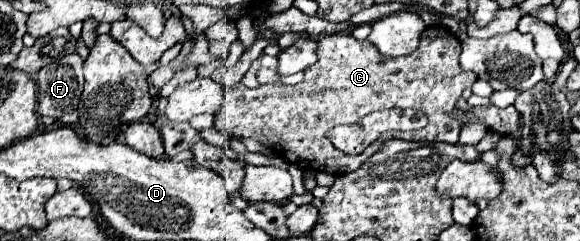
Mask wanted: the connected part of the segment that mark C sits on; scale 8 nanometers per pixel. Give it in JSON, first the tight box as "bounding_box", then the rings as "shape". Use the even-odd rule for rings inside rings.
{"bounding_box":[216,26,476,174],"shape":[[[428,26],[426,28],[426,34],[420,38],[420,46],[412,52],[412,54],[408,54],[408,56],[398,56],[398,58],[384,58],[384,56],[380,56],[380,52],[368,42],[368,40],[356,40],[356,38],[352,38],[350,34],[332,34],[332,36],[322,36],[320,40],[318,40],[318,46],[316,46],[316,56],[318,56],[318,60],[312,64],[312,66],[308,66],[306,68],[306,78],[300,82],[300,84],[296,84],[296,86],[280,86],[280,84],[262,84],[262,86],[258,86],[256,90],[250,90],[250,88],[246,88],[246,86],[242,86],[242,84],[236,84],[234,88],[225,89],[224,90],[224,102],[220,112],[216,114],[216,120],[220,122],[220,124],[216,124],[216,128],[222,132],[222,134],[226,134],[226,136],[238,136],[238,138],[254,138],[254,140],[258,140],[260,144],[264,144],[266,148],[270,148],[276,156],[282,156],[284,160],[288,160],[290,164],[296,164],[296,166],[300,166],[302,170],[312,170],[312,172],[330,172],[330,174],[342,174],[342,172],[350,172],[350,170],[358,170],[376,150],[378,150],[378,146],[374,146],[374,148],[368,148],[366,152],[362,152],[362,154],[346,154],[346,152],[342,152],[342,150],[336,150],[336,146],[332,146],[332,142],[330,142],[330,138],[326,136],[328,134],[328,130],[332,130],[334,126],[338,126],[338,124],[356,124],[358,120],[362,120],[366,114],[370,114],[370,112],[376,112],[376,110],[390,110],[390,108],[416,108],[416,110],[422,110],[424,114],[426,114],[426,118],[428,118],[428,126],[426,128],[420,128],[420,130],[414,130],[414,132],[402,132],[402,134],[398,134],[398,138],[402,138],[402,140],[408,140],[408,142],[458,142],[458,134],[460,134],[460,130],[462,130],[462,122],[460,120],[454,120],[454,118],[450,118],[450,112],[456,108],[456,102],[458,102],[458,98],[462,96],[462,92],[466,90],[466,88],[472,88],[472,84],[476,82],[476,74],[472,74],[472,72],[464,72],[462,68],[460,68],[460,64],[458,64],[458,56],[460,56],[460,40],[450,32],[450,30],[446,30],[444,26]]]}

